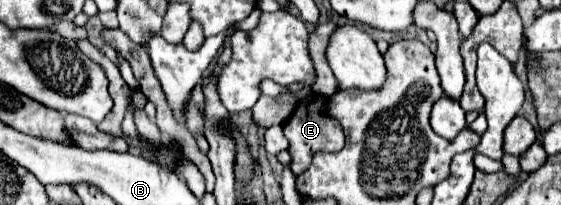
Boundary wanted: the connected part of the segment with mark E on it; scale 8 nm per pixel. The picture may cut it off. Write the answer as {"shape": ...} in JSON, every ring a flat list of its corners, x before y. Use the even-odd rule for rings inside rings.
{"shape":[[308,94,304,100,300,100,292,112,292,116,286,120,284,124,284,134,290,142,290,156,292,162,288,164,292,174,298,176,302,172,306,172,306,168,312,162,312,156,316,152,338,152,344,146,344,132,342,126,338,124,336,118,328,116,326,112,326,98,320,94]]}

